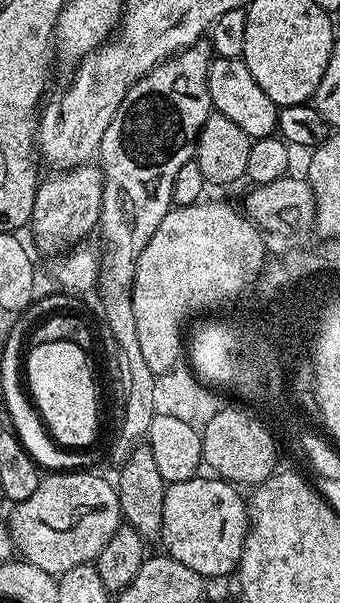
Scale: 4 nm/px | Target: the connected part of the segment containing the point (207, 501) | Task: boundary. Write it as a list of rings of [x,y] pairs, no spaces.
[[[195,476],[167,485],[164,492],[164,520],[160,539],[161,545],[166,545],[163,546],[165,553],[180,560],[180,564],[192,568],[192,572],[196,572],[203,580],[222,578],[225,574],[233,575],[237,571],[248,529],[248,506],[244,498],[234,491],[237,489],[231,483],[217,476],[209,477]]]

